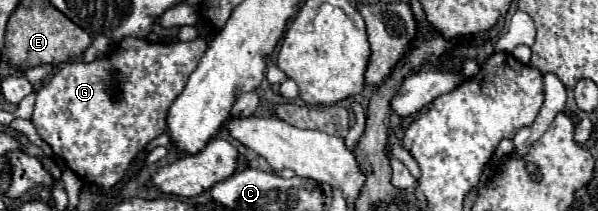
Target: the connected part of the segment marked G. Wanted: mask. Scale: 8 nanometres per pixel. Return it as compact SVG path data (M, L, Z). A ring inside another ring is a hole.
M124 38L112 52L112 58L100 58L92 64L74 62L62 66L36 92L36 106L30 120L42 140L52 146L56 156L60 156L74 174L104 190L110 190L122 180L136 154L166 130L168 106L172 106L176 96L184 90L186 78L198 66L206 48L208 46L202 38L170 44ZM114 80L120 82L120 92L124 92L120 94L120 100L114 100L112 96ZM66 128L78 132L78 148L74 150L66 150Z

